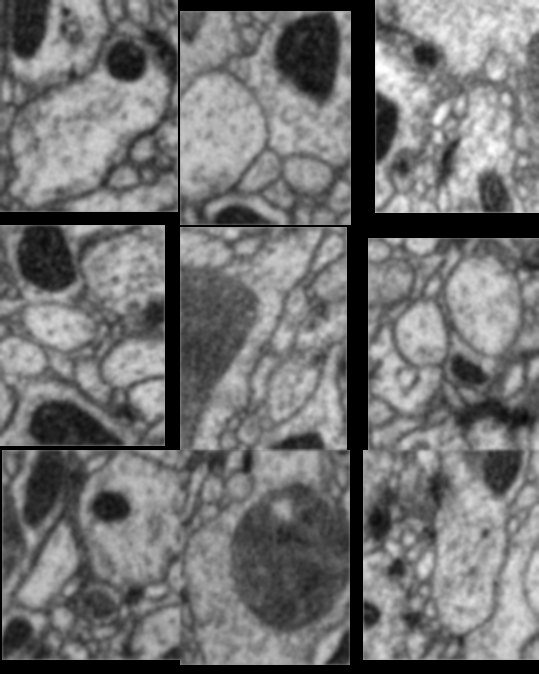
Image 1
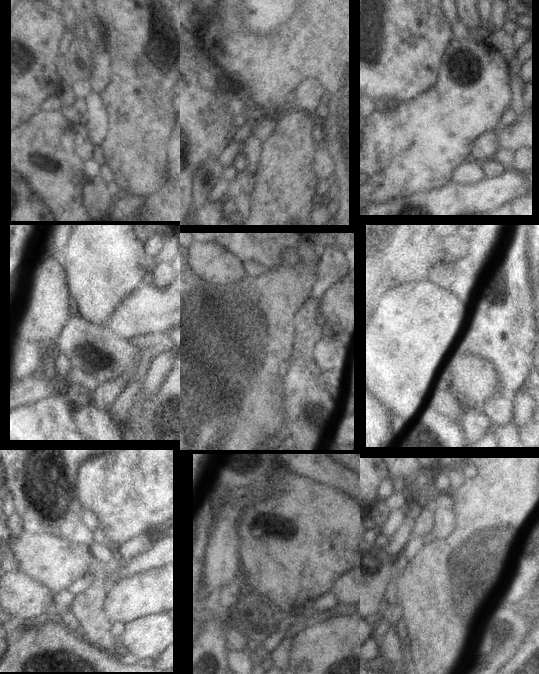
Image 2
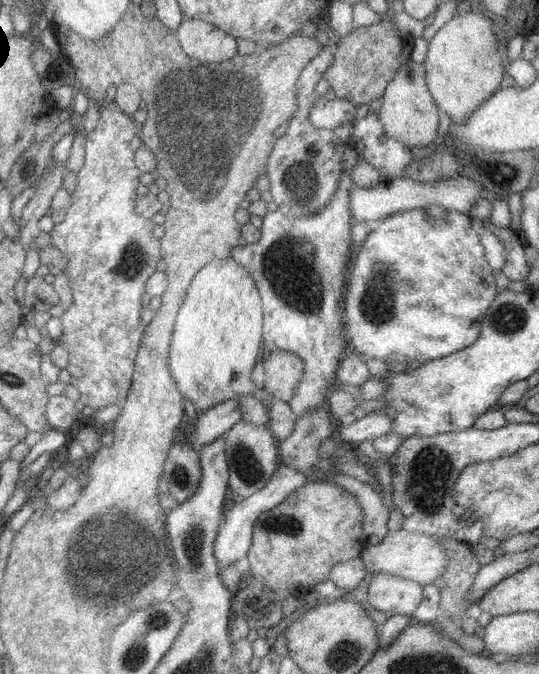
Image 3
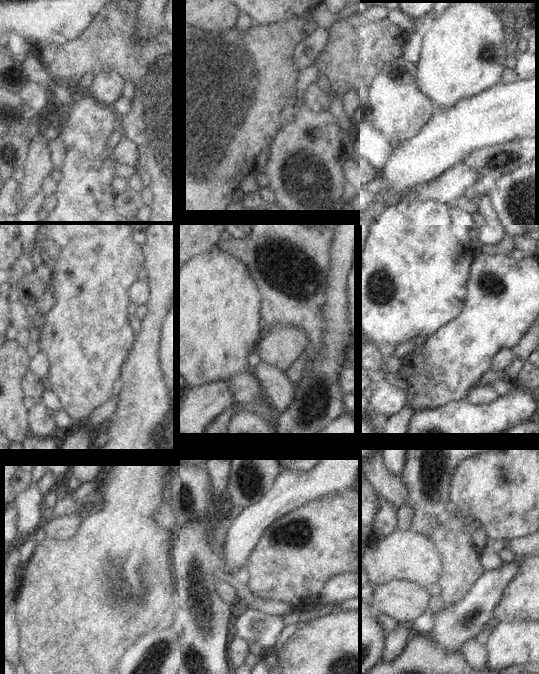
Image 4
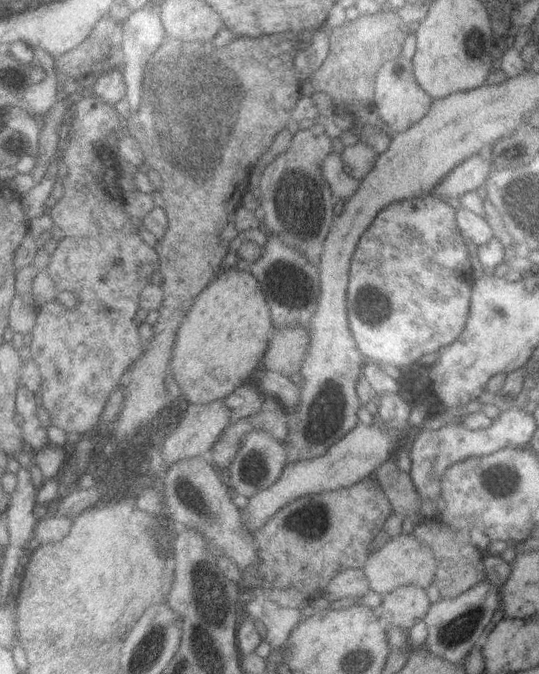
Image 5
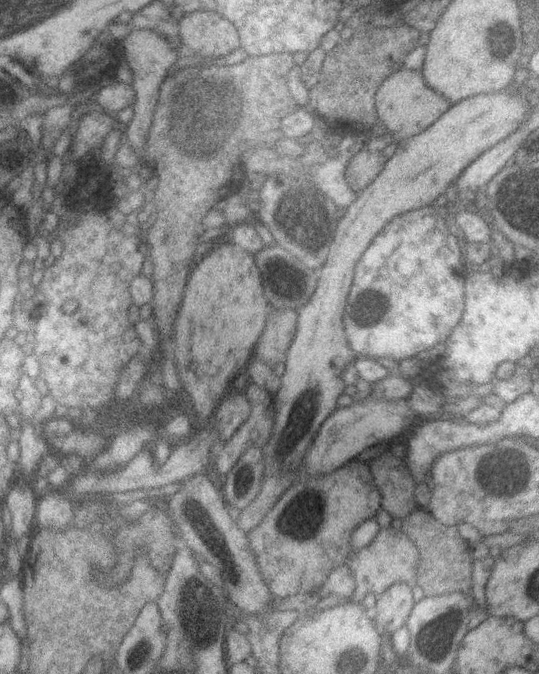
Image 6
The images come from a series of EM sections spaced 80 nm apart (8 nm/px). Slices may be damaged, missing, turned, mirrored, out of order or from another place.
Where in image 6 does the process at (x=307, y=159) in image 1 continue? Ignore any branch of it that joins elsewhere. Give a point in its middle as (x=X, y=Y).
(x=279, y=332)

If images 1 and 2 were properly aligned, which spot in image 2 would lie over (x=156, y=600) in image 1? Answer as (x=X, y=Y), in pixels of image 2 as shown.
(x=321, y=613)

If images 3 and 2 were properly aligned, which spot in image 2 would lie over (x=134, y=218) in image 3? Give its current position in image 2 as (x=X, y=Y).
(x=161, y=3)

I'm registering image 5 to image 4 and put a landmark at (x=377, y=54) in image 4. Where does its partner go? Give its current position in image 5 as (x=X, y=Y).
(x=385, y=48)

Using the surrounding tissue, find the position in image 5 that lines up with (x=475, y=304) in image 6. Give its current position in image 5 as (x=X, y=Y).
(x=481, y=310)

